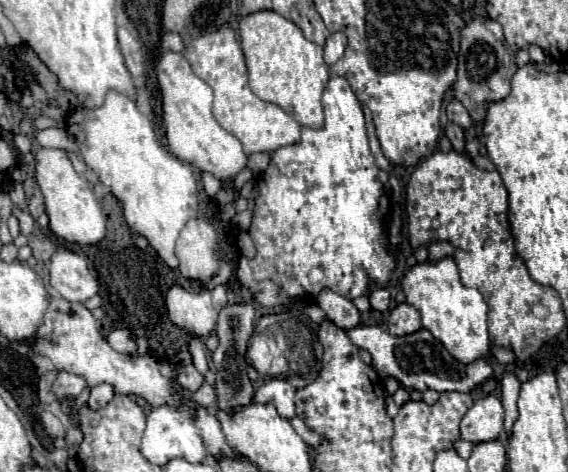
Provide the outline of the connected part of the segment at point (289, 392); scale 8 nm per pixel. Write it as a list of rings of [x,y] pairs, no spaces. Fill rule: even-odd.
[[[270,379],[256,389],[254,401],[274,403],[280,417],[292,419],[296,415],[294,413],[294,393],[296,389],[286,379]]]

